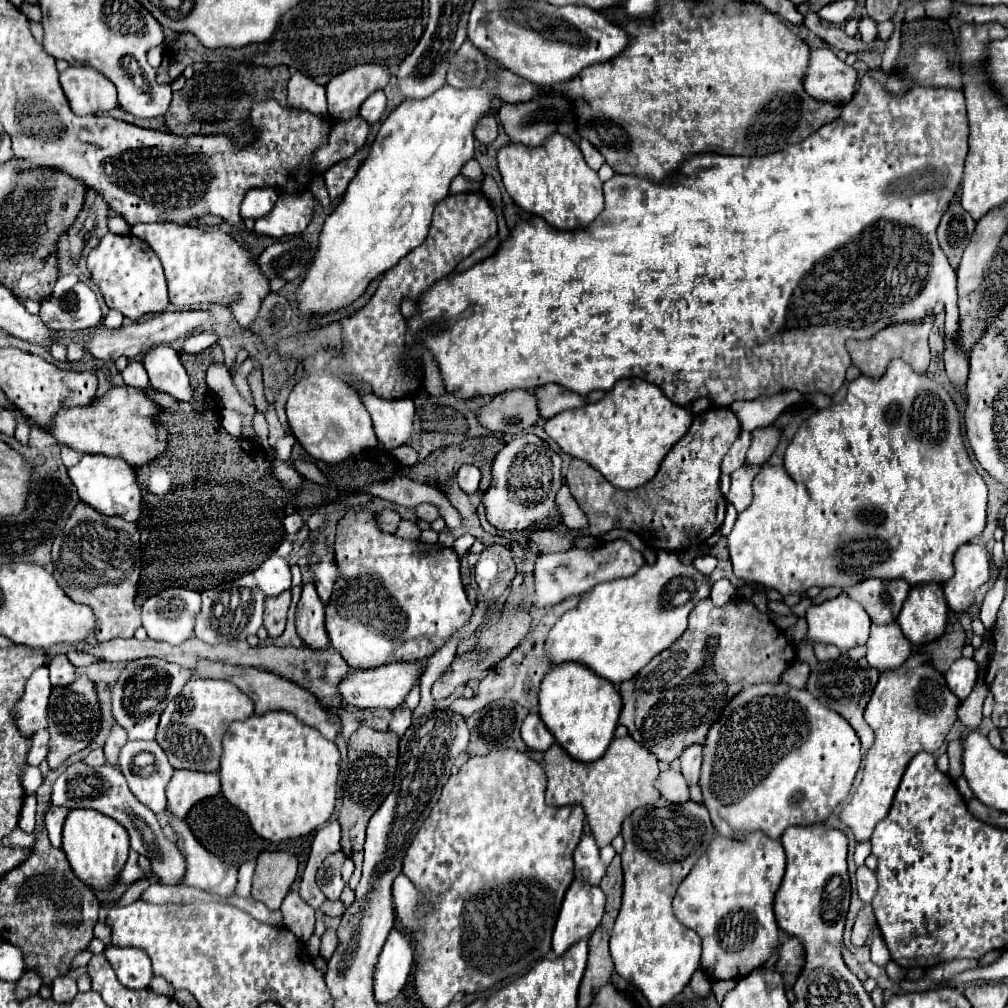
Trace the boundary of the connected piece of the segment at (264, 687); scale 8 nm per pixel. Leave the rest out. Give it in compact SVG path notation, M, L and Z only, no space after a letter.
M199 658L197 666L193 670L193 676L197 678L221 678L221 680L235 680L233 684L237 688L241 688L255 704L255 714L265 714L269 710L283 710L289 712L293 716L297 716L303 724L317 728L325 738L335 740L341 724L339 718L337 720L329 720L327 712L323 708L317 708L317 700L313 700L309 696L309 692L305 692L303 688L297 688L297 684L293 684L291 680L285 680L273 672L255 668L255 666L241 666L241 664L229 664L223 660L207 660L207 658Z

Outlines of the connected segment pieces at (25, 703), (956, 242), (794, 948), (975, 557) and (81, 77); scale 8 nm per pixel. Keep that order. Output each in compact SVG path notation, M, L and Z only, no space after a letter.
M39 666L33 672L33 676L29 676L21 698L17 700L17 704L11 710L13 720L19 732L24 736L31 736L45 728L49 692L51 692L51 682L49 682L47 666Z
M953 202L943 214L943 220L937 230L941 250L945 252L953 268L959 266L959 260L963 256L965 246L971 240L973 230L975 230L975 220L961 208L959 202Z
M789 938L787 942L781 944L779 958L775 964L775 970L783 976L787 990L795 984L801 968L803 968L803 946L797 938Z
M965 544L953 558L955 576L943 584L947 604L955 612L965 612L975 604L975 592L989 578L991 556L983 546Z
M69 66L59 76L61 88L77 116L101 114L117 106L117 92L111 80L99 76L97 70L87 66Z

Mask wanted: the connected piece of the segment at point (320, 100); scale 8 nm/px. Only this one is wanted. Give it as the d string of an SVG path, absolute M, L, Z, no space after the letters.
M295 72L289 80L287 90L289 90L289 94L287 94L289 106L309 110L313 114L329 116L327 114L327 102L325 102L325 88L319 86L309 76L303 76L301 72Z

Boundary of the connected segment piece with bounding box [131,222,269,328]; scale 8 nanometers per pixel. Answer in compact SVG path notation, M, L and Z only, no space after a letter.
M135 224L131 234L145 240L159 256L165 270L171 304L179 310L195 304L223 302L233 310L235 320L243 328L251 328L259 314L259 296L269 294L269 282L261 276L259 266L249 258L249 252L241 248L229 234L221 230L201 230L195 226L177 224Z

